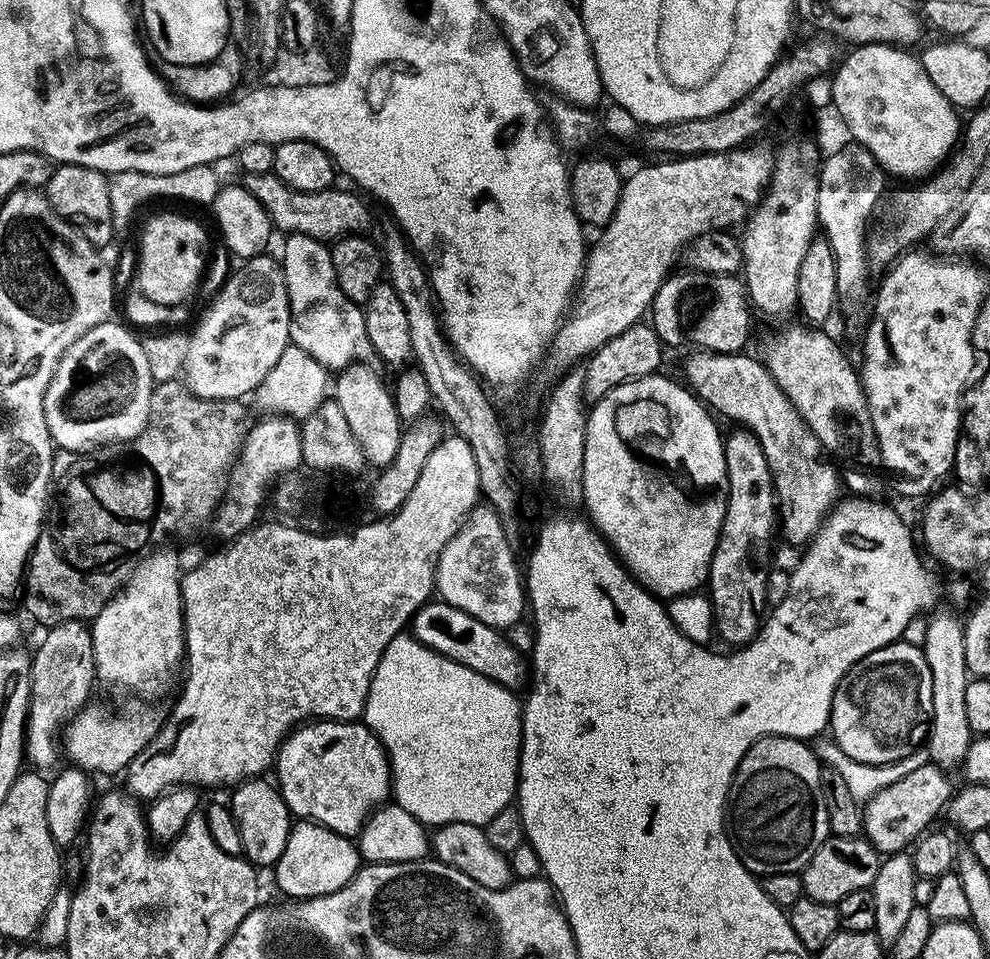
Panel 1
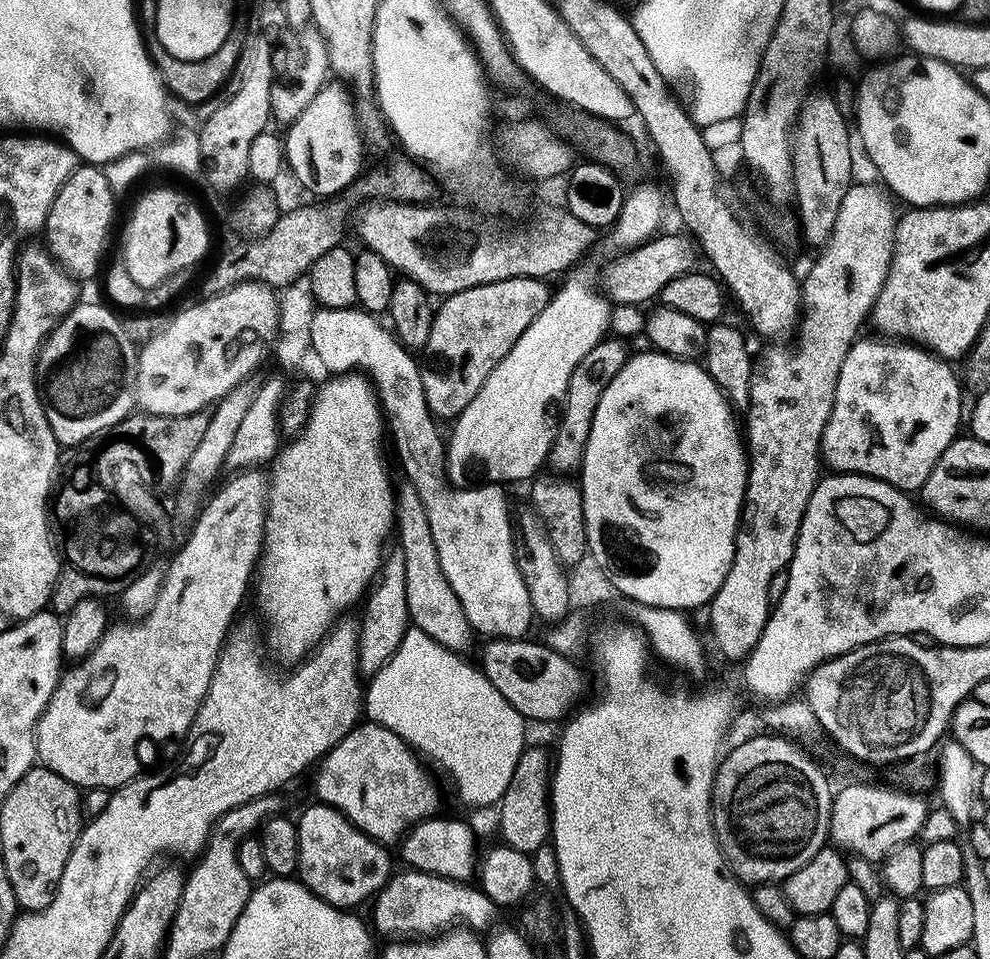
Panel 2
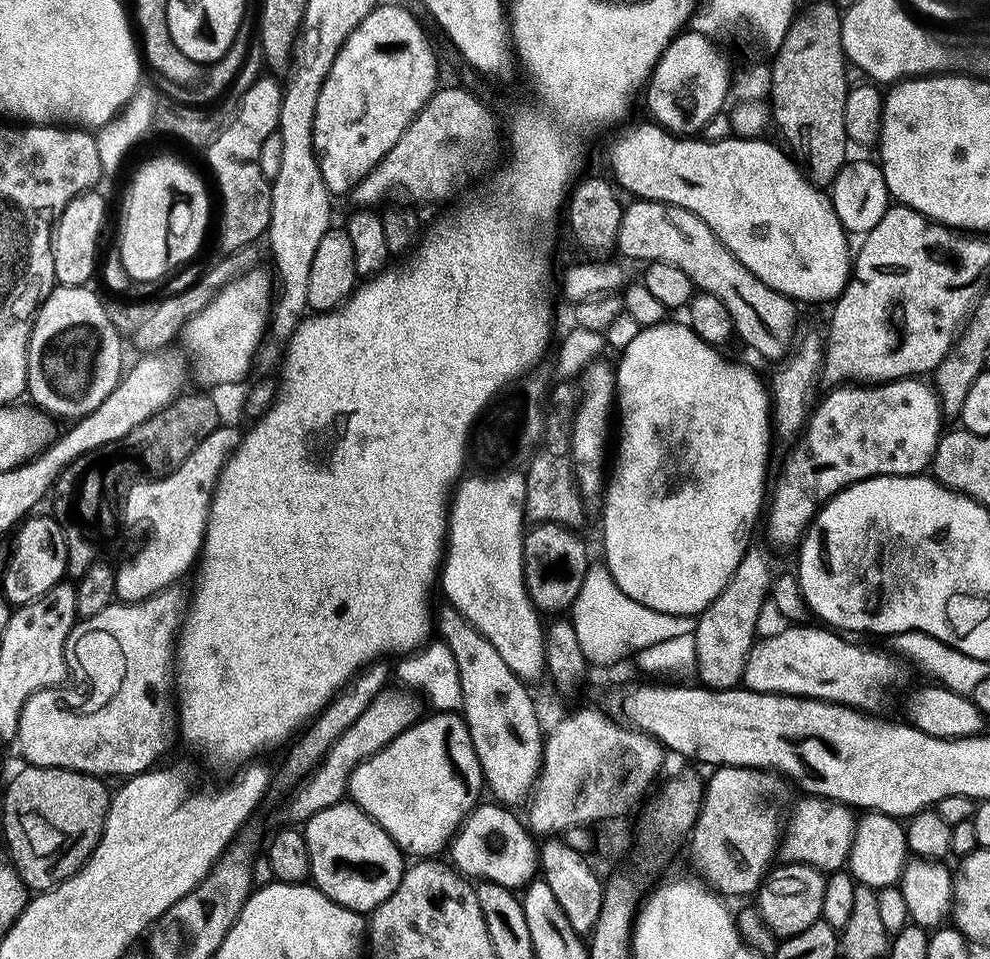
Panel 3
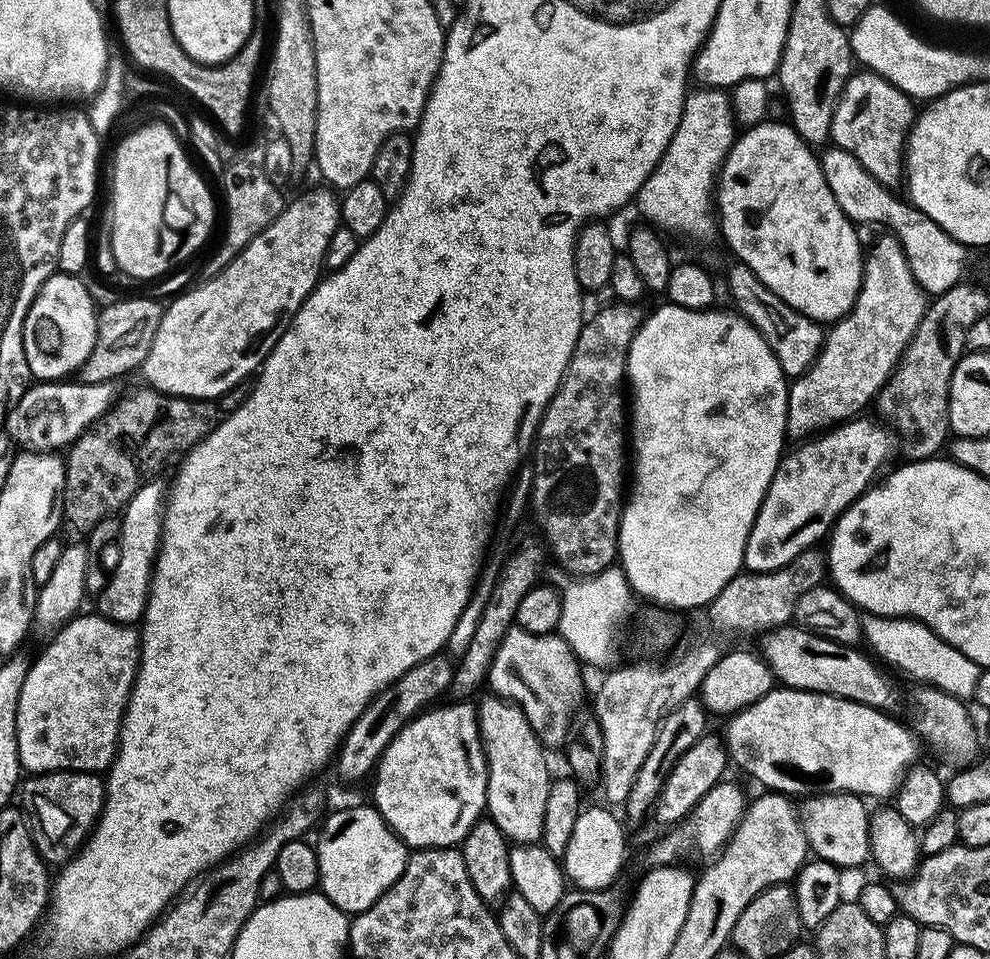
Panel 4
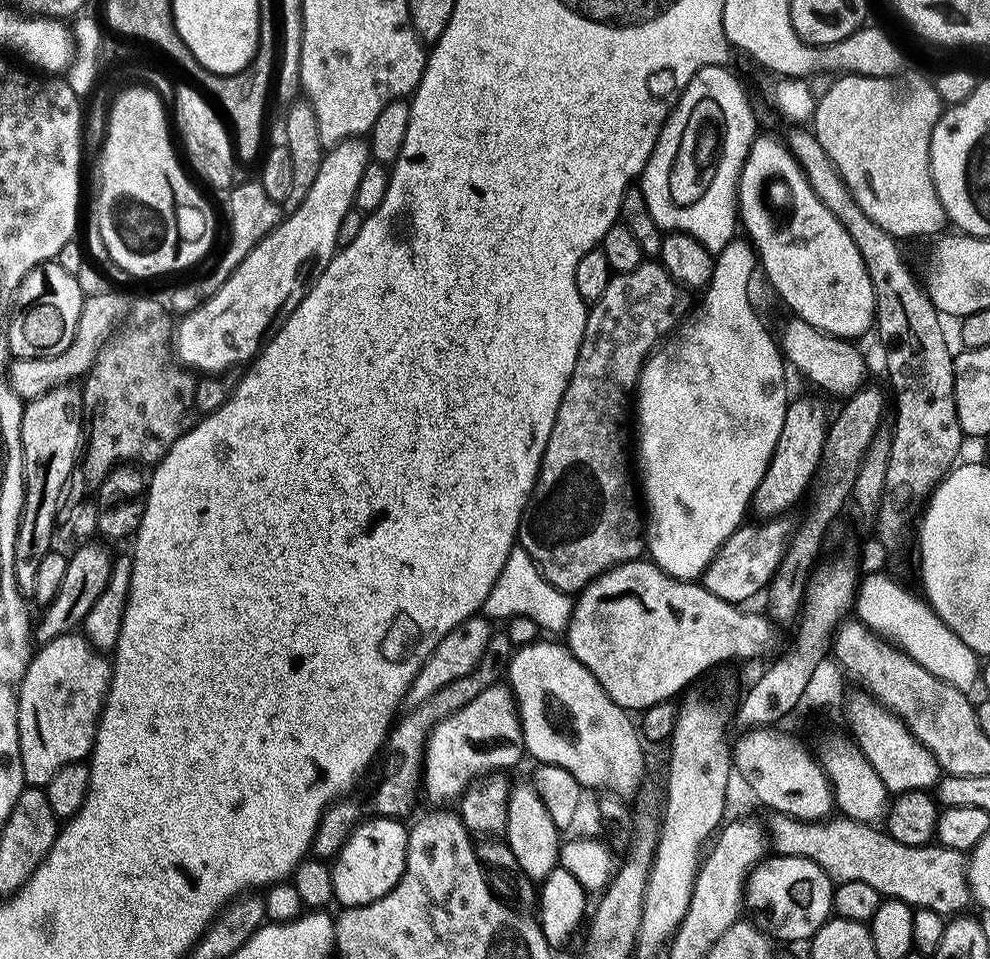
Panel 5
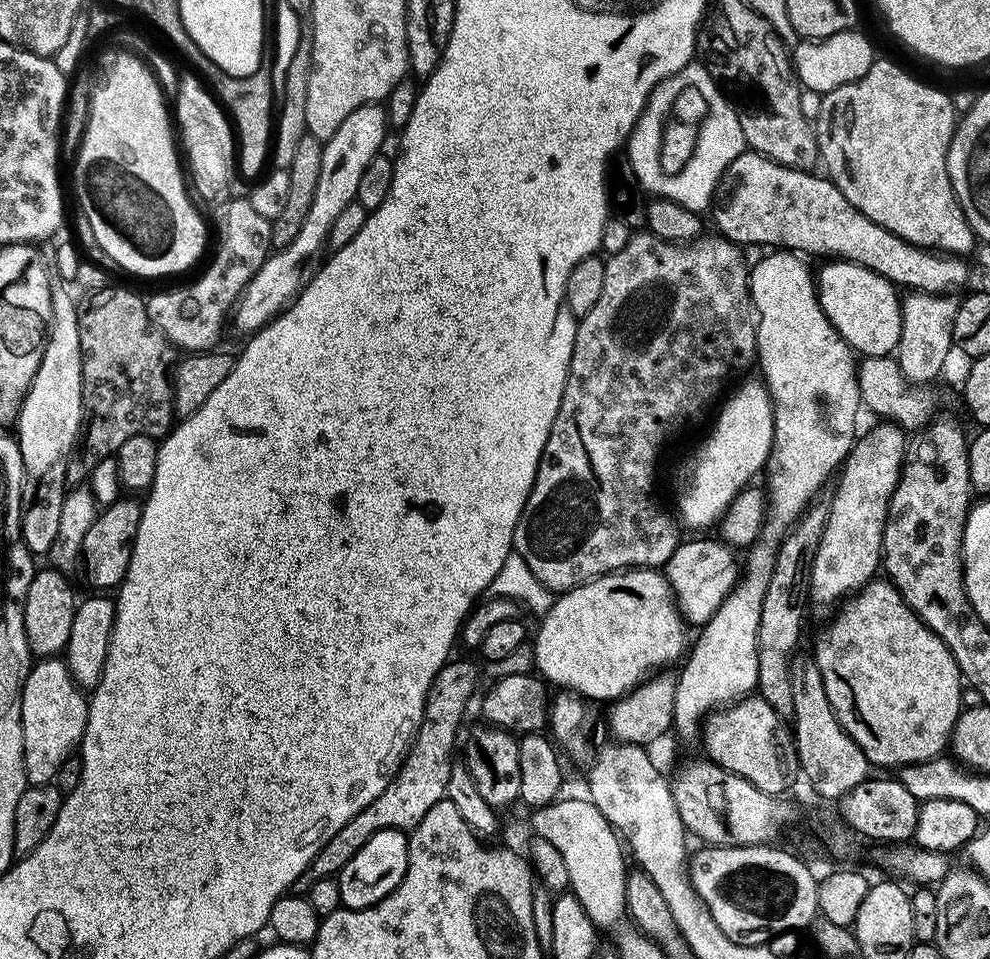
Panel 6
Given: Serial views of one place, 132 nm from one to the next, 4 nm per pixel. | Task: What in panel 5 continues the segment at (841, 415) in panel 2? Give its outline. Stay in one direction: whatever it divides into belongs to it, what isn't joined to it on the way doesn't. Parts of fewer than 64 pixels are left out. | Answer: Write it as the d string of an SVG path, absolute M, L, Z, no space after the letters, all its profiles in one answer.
M773 518L759 522L745 522L726 538L726 542L716 551L716 557L704 571L702 583L710 594L718 594L726 602L737 606L747 605L751 596L765 591L774 578L778 566L788 549L794 531L793 521L788 518Z

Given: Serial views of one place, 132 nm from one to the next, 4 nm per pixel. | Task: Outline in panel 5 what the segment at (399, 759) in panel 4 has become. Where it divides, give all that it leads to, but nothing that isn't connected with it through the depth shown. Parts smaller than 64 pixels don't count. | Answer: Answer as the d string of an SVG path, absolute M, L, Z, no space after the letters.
M497 682L490 690L482 690L474 702L466 702L454 714L450 714L434 730L424 748L424 774L422 777L422 796L428 799L432 806L448 806L450 802L459 801L468 785L481 774L489 770L509 770L516 764L516 759L525 751L523 730L520 714L512 691L503 683Z

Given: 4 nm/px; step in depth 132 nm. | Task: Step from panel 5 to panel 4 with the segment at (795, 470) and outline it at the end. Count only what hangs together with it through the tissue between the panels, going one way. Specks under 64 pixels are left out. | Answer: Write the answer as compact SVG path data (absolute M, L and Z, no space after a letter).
M883 234L872 244L872 249L867 249L866 255L862 260L862 275L860 277L860 289L856 295L856 301L851 310L849 310L844 317L838 321L835 321L831 325L832 328L827 329L826 335L823 337L823 344L820 347L820 352L817 353L816 359L800 376L795 377L789 383L788 386L788 409L786 410L786 426L788 427L787 435L800 436L796 438L808 438L813 434L819 434L834 424L843 423L845 420L851 420L865 411L864 407L871 405L875 401L876 396L880 392L882 386L890 378L890 374L896 369L896 365L900 363L900 357L903 356L904 351L908 349L908 344L912 341L912 335L918 330L918 326L922 322L924 317L924 309L926 307L926 293L923 288L920 287L918 281L912 276L912 271L908 265L908 259L906 254L902 250L900 241L891 234Z

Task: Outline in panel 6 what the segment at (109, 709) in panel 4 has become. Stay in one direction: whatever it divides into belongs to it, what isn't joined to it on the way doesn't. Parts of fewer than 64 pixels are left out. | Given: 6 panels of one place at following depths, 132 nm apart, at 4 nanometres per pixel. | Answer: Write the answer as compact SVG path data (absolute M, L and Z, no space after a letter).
M40 658L33 663L22 690L22 738L29 784L55 781L62 762L79 749L86 730L88 701L63 659Z

